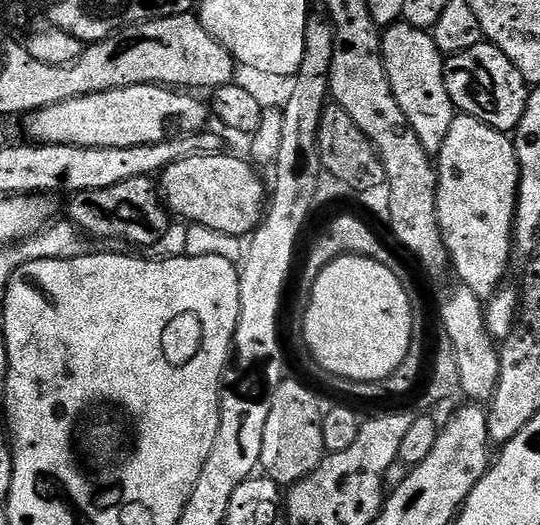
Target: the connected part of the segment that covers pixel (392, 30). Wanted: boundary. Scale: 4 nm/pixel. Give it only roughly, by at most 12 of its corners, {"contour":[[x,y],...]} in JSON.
{"contour":[[385,28],[382,60],[420,145],[437,156],[456,114],[429,30]]}

